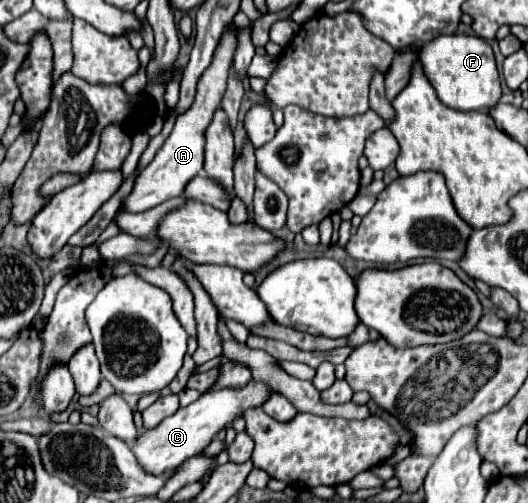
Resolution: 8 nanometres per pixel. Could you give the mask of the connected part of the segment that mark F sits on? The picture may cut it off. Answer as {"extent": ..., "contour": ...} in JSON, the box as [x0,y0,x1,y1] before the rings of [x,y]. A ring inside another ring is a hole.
{"extent":[420,35,502,111],"contour":[[[438,35],[420,51],[424,75],[434,87],[438,99],[456,111],[488,111],[502,97],[502,83],[492,47],[478,35]]]}

